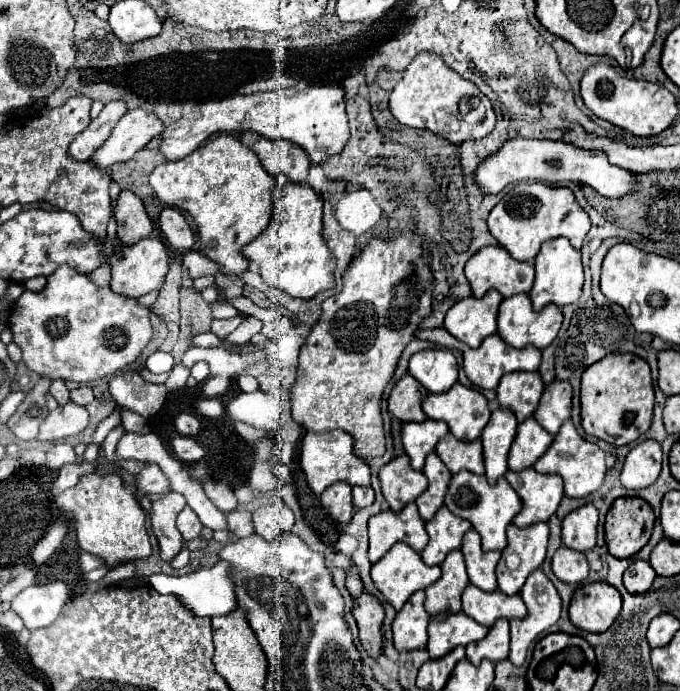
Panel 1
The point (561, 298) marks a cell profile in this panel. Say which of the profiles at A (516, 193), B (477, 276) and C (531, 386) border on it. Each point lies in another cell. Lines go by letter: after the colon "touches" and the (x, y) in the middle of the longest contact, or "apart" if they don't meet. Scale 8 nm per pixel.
A: touches (550, 239)
B: touches (534, 277)
C: apart

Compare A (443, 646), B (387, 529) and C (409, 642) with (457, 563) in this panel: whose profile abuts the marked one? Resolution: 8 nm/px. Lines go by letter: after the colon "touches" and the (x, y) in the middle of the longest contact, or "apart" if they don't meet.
A: touches (446, 612)
B: apart
C: touches (424, 605)

